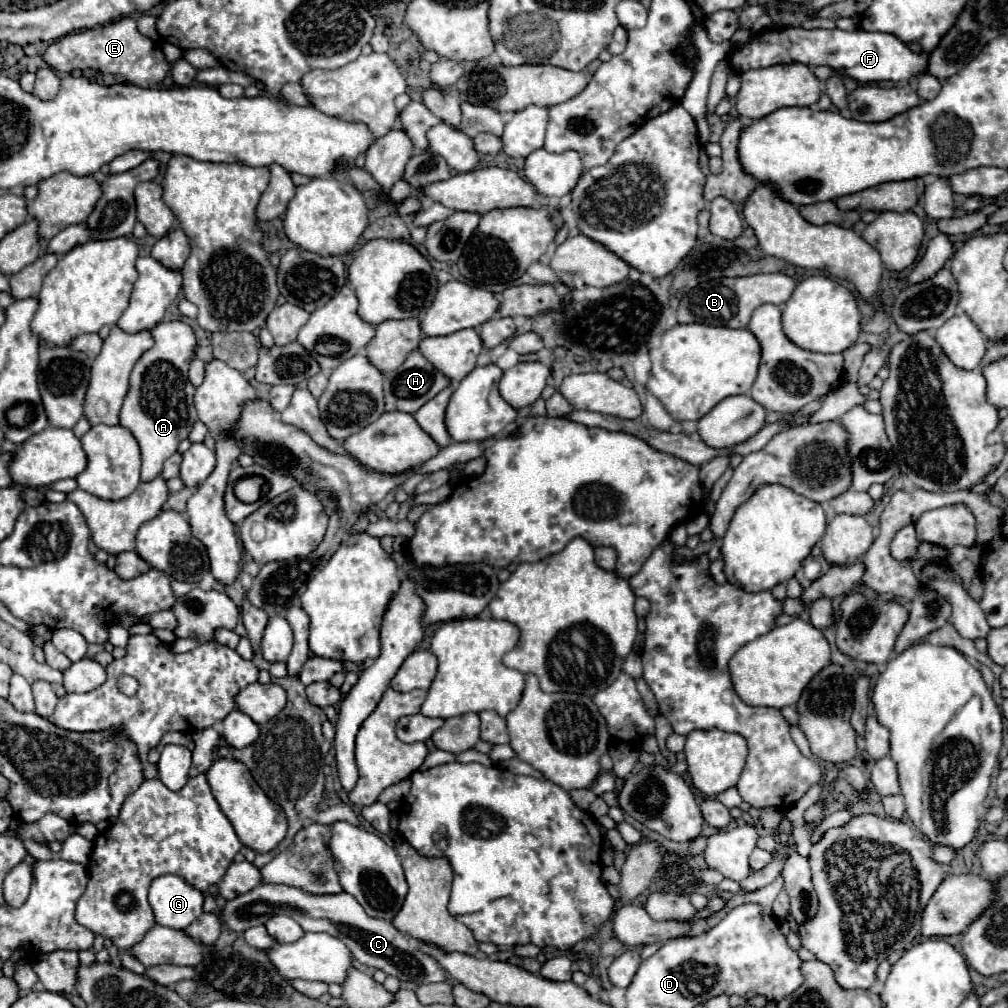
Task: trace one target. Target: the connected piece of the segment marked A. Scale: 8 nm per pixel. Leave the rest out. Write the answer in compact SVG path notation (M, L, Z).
M159 322L153 330L155 344L147 350L131 372L129 392L121 408L119 424L129 428L141 446L141 480L153 480L161 474L163 462L177 452L177 446L187 438L189 430L197 422L197 410L193 406L195 388L187 376L189 364L195 358L197 338L185 322Z

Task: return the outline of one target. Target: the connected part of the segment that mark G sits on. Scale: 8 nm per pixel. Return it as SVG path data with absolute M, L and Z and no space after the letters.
M165 874L151 882L149 904L157 924L179 930L185 930L203 914L201 890L175 874Z

